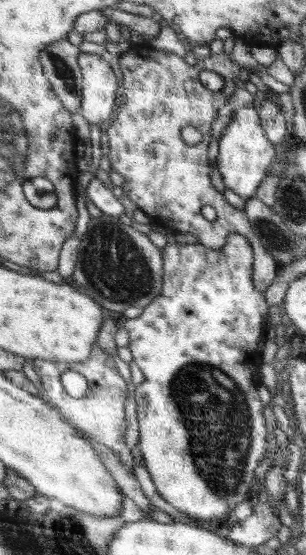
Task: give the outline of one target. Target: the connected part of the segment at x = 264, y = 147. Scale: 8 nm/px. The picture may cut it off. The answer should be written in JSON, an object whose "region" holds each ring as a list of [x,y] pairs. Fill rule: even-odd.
{"region":[[[257,107],[240,108],[230,121],[219,140],[216,167],[221,173],[224,185],[247,200],[255,196],[260,184],[267,178],[273,162],[280,156],[280,150],[265,137]]]}

